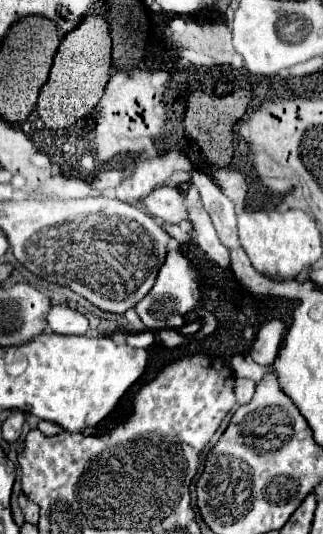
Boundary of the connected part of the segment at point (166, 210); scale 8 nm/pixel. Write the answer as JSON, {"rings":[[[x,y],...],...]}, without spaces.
{"rings":[[[159,186],[151,194],[147,194],[143,200],[143,206],[147,212],[163,222],[169,224],[179,224],[187,220],[187,210],[185,210],[185,194],[177,188],[171,186]]]}

